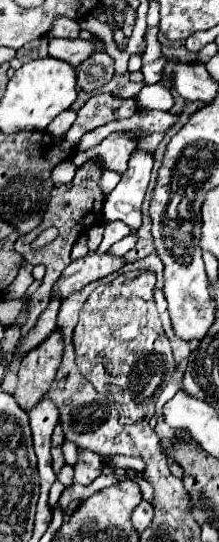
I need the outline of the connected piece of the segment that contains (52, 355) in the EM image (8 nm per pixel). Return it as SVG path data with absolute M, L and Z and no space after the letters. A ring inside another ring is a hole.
M56 329L50 333L46 341L42 341L34 351L30 351L20 365L18 371L18 387L16 387L16 401L22 409L32 409L32 405L42 399L62 363L64 355L64 337L62 331Z

